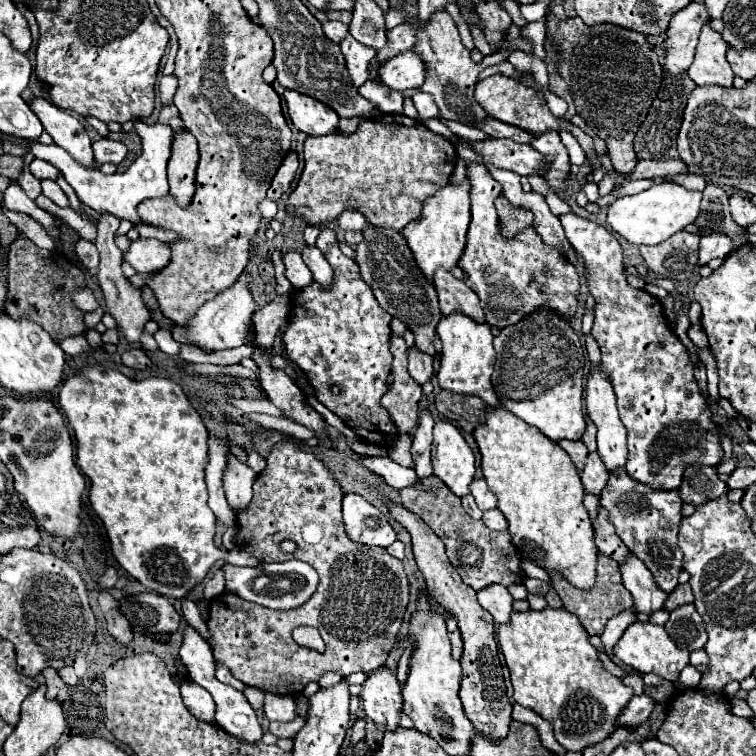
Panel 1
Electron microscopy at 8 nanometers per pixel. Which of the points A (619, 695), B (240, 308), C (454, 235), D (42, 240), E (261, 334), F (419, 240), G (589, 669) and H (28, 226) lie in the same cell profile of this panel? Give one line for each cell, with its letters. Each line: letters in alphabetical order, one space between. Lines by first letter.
A G
B
C F
D H
E

